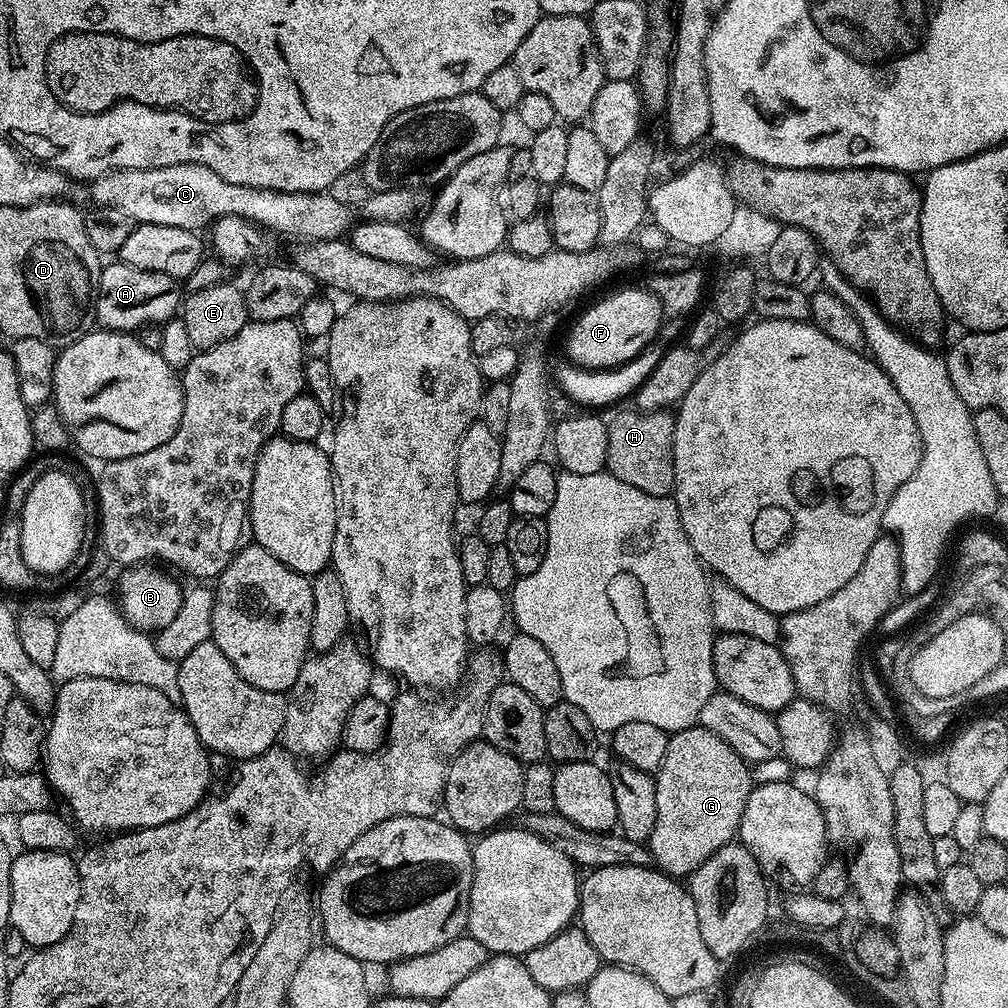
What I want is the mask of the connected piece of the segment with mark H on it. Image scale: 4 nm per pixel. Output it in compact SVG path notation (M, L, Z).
M671 411L658 412L620 412L613 420L607 421L608 426L608 462L607 471L614 478L622 482L630 482L630 486L638 486L638 490L646 490L646 494L655 496L672 496L676 486L676 469L672 466L672 443L674 442L674 430L676 418Z

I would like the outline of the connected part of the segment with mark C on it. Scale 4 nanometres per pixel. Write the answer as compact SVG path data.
M179 164L178 166L158 166L157 168L118 168L114 172L105 172L91 181L92 204L97 208L122 210L132 216L136 224L153 224L154 226L178 226L182 230L199 233L200 228L207 229L216 221L226 216L237 216L249 220L271 232L282 232L286 236L301 236L301 241L338 240L353 227L354 210L342 206L327 191L322 192L279 192L254 186L238 186L226 182L222 174L214 174L210 166L201 164Z

